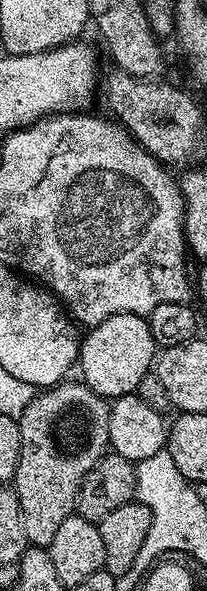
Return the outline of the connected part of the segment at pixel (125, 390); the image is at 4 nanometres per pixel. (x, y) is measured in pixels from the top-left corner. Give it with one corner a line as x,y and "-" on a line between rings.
135,313
112,315
107,317
107,321
84,332
79,352
80,378
96,395
102,395
107,401
132,395
139,381
143,381
143,377
154,370
158,354
159,348
155,337
151,337
146,316

